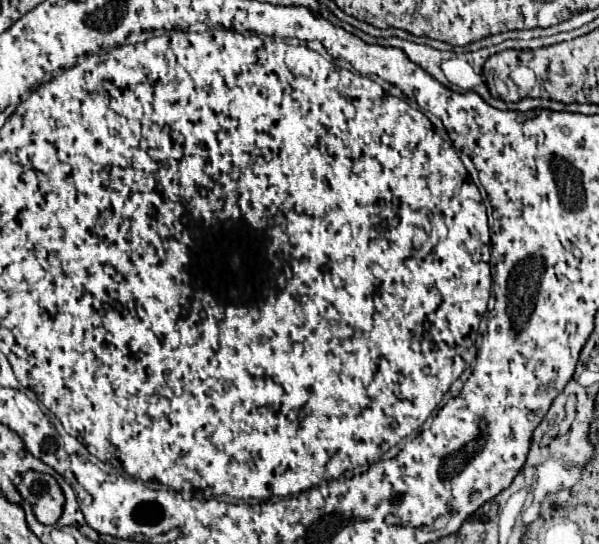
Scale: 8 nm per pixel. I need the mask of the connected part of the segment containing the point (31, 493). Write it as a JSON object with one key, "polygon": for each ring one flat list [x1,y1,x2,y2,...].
{"polygon":[[26,471,18,491,30,503,36,519,44,525,56,525,64,507,64,493,58,481,48,473]]}

